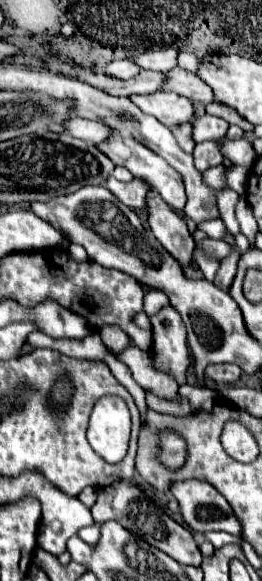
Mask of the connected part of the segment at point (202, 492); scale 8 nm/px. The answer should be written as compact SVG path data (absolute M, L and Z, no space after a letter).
M189 479L171 483L171 493L179 501L185 523L197 531L225 531L243 537L241 523L227 499L209 483Z

